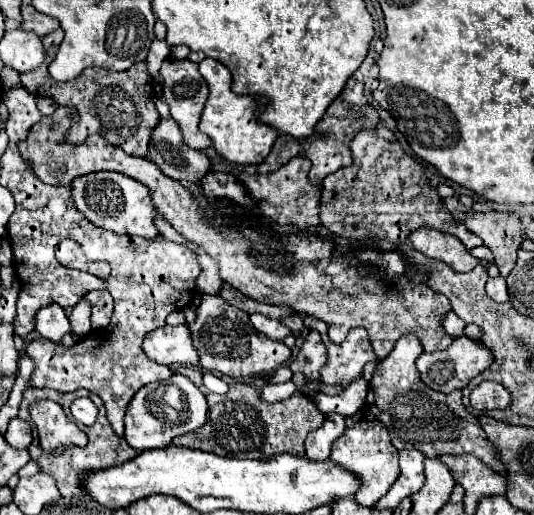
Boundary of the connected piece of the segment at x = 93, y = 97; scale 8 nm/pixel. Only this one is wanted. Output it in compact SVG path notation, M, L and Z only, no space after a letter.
M56 29L42 39L44 49L46 49L46 57L44 57L46 61L38 69L20 75L24 89L32 95L54 97L54 101L58 105L70 105L70 107L78 109L80 125L74 125L70 129L70 141L82 143L88 135L98 133L100 137L104 137L108 143L120 147L122 151L126 151L130 155L146 157L152 129L156 127L156 121L160 121L160 115L154 107L152 77L148 73L146 61L142 61L140 65L132 65L128 71L122 71L122 73L92 67L92 69L84 69L84 73L80 73L80 77L76 77L72 81L56 83L56 81L52 81L52 77L48 73L48 63L56 55L60 41L62 41L62 29Z

